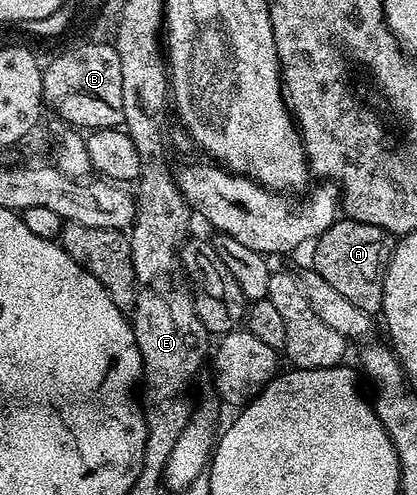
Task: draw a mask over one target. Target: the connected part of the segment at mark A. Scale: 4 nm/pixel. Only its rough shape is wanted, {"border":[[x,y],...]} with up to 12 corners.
{"border":[[338,218],[315,240],[312,270],[376,316],[394,236]]}

